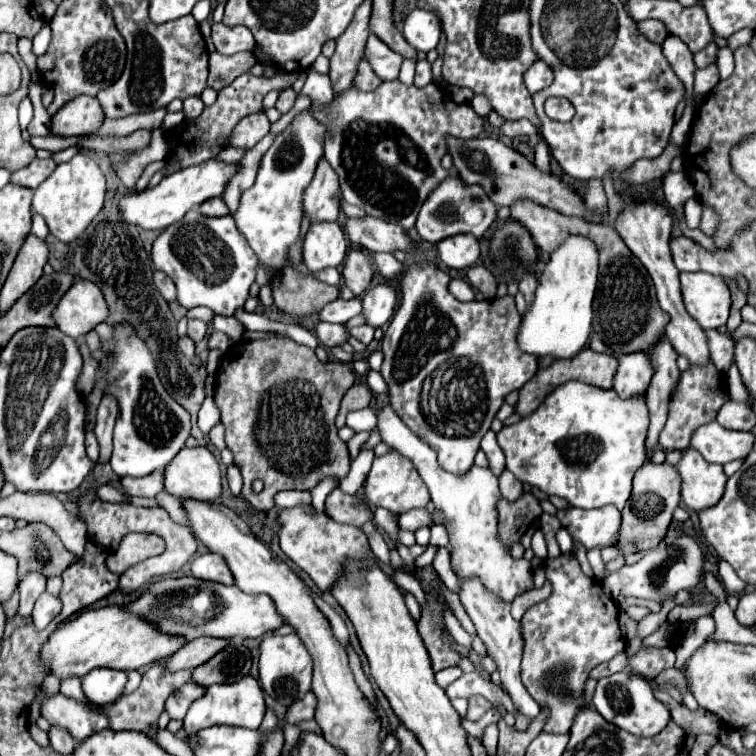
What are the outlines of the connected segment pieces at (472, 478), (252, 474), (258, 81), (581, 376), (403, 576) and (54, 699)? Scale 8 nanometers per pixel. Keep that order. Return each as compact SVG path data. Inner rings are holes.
M392 405L376 409L378 431L382 435L382 443L390 445L404 457L408 457L418 469L422 481L426 483L432 503L436 509L444 513L448 535L450 535L450 559L452 567L462 577L480 577L480 581L494 591L504 601L512 601L516 595L532 589L532 565L526 559L512 559L510 551L496 537L496 501L500 499L498 477L490 469L472 467L464 477L456 477L440 469L436 461L436 451L432 451L416 433L408 431L408 425L392 411Z
M264 337L254 341L234 343L222 357L218 375L216 375L216 391L214 401L220 409L222 423L226 427L226 445L234 453L234 463L240 467L244 477L242 497L258 511L268 511L274 507L274 493L282 489L312 489L316 481L326 477L344 479L350 471L350 453L348 445L338 437L338 429L334 419L338 415L340 399L344 391L354 385L354 371L342 363L322 363L314 351L306 345L298 345L288 337ZM268 363L276 363L276 367L264 375L264 367ZM262 479L264 491L254 493L252 481Z
M278 71L272 79L262 79L262 77L254 77L250 73L240 75L238 79L234 79L232 85L224 87L218 93L218 99L214 105L204 107L202 115L198 115L196 119L184 119L180 125L176 125L174 129L166 131L166 143L168 143L168 159L166 159L166 175L174 173L176 169L182 167L190 167L190 165L198 165L204 159L212 159L216 157L222 149L230 147L232 143L232 131L236 127L236 123L252 113L260 113L262 111L262 99L268 91L272 89L286 89L296 81L298 73L284 73Z
M584 349L580 351L580 355L576 355L576 359L556 359L548 369L538 371L522 389L520 389L520 399L516 403L516 411L526 417L532 415L536 411L536 407L540 407L540 403L548 397L548 393L552 393L556 387L564 385L566 381L582 381L582 383L590 383L602 389L612 389L614 385L614 375L616 375L616 367L618 367L618 359L608 355L608 353L596 353L592 349Z
M394 568L394 582L400 589L411 592L420 605L425 604L425 593L419 581L413 576Z
M42 685L34 687L36 699L40 701L40 713L50 721L50 725L66 727L76 743L86 739L88 735L102 731L108 727L110 719L102 711L90 709L86 703L76 703L76 699L68 699L66 695L46 695Z

